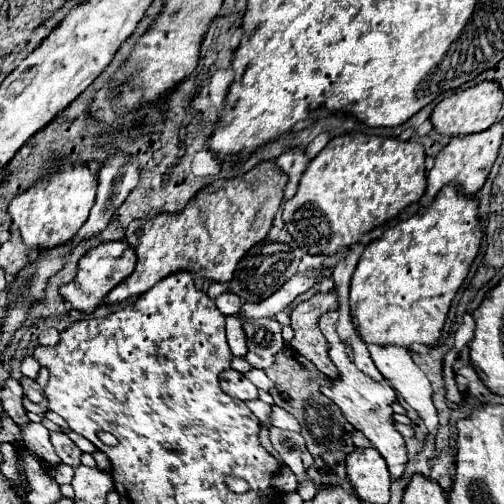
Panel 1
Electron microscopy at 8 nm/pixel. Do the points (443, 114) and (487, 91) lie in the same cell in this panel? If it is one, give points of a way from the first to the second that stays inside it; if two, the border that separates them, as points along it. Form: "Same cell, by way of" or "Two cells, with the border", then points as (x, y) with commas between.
Same cell, by way of (465, 103)

